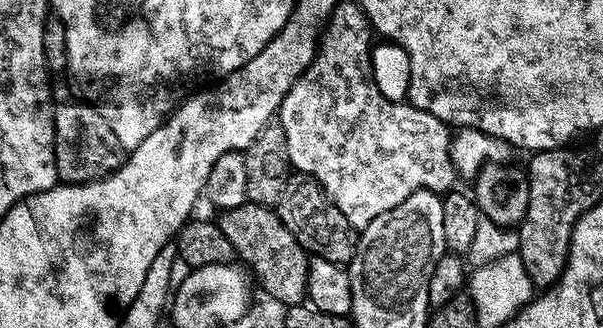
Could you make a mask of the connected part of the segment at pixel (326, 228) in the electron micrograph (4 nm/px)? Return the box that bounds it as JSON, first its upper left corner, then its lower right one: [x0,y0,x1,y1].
[276,173,358,264]

